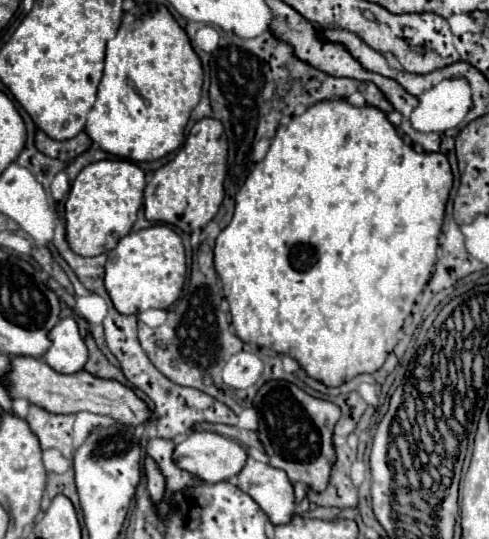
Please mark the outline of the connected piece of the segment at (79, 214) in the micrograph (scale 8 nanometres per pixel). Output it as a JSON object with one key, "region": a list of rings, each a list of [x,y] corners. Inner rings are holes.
{"region":[[[100,160],[80,170],[72,182],[66,200],[66,240],[74,254],[98,256],[110,252],[120,238],[124,238],[142,206],[146,178],[144,172],[128,160]]]}

